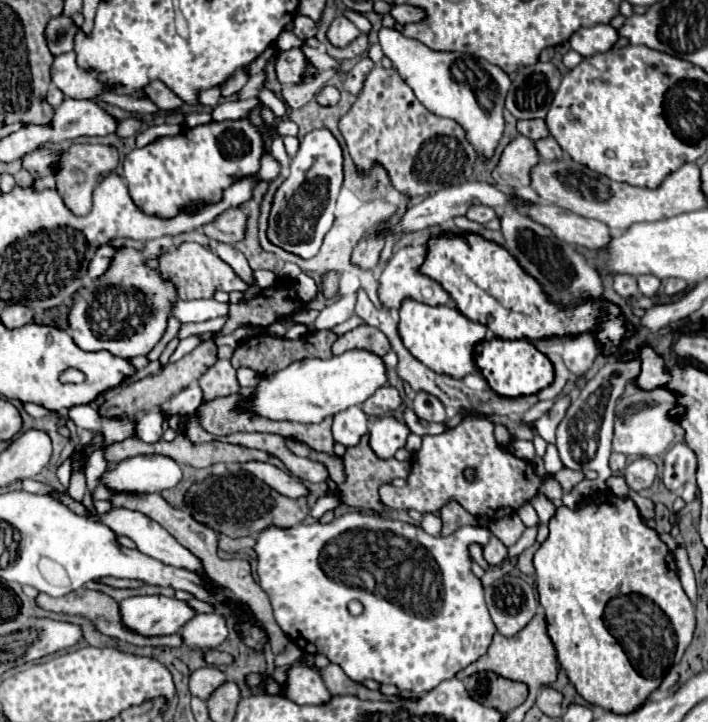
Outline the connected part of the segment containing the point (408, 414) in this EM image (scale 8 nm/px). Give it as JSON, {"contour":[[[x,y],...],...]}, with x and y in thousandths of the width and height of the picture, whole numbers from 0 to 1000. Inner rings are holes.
{"contour":[[[576,564],[571,569],[571,578],[573,578],[573,589],[579,591],[579,597],[593,602],[593,605],[596,602],[621,602],[621,600],[630,600],[630,594],[636,594],[630,586],[602,586],[602,583],[590,580],[585,575],[585,569]]]}

